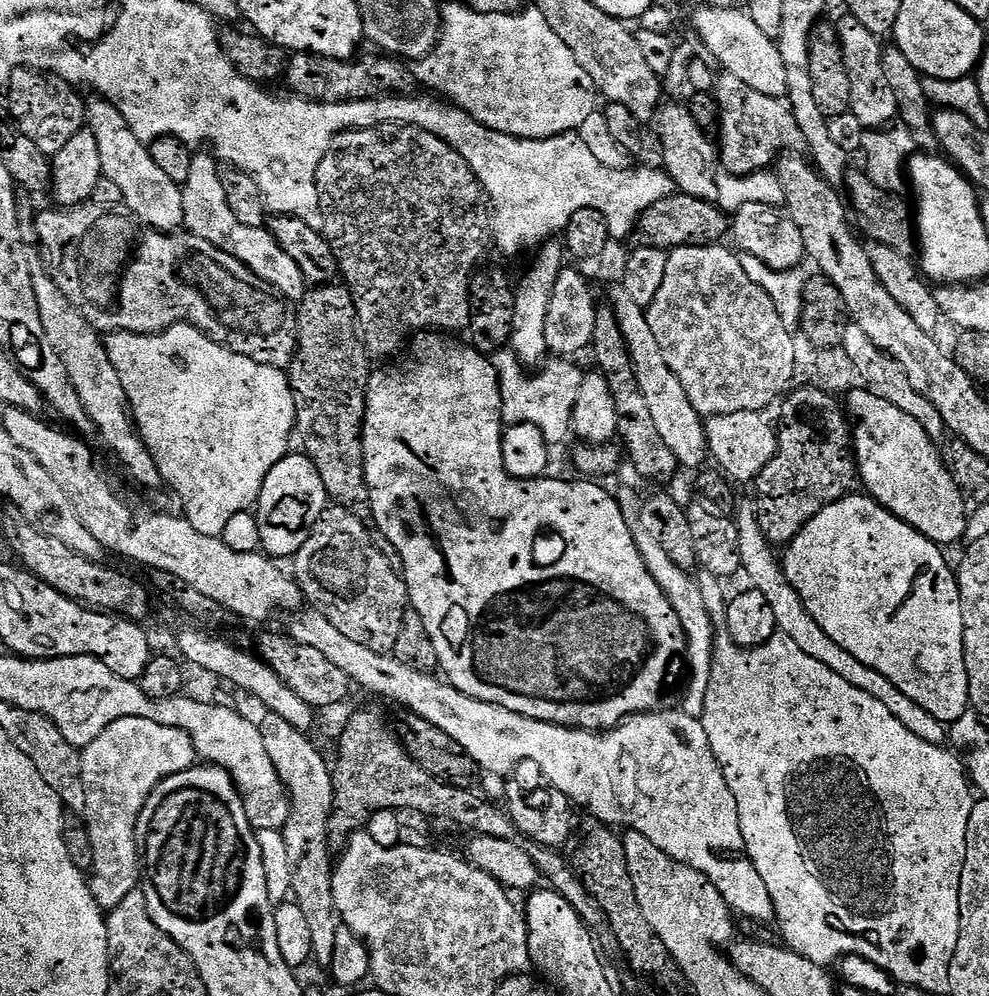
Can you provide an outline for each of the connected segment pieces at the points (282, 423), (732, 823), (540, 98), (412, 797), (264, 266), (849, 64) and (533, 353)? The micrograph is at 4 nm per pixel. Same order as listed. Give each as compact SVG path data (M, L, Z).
M176 324L167 332L160 332L156 336L135 336L133 332L114 332L107 337L106 344L114 370L118 370L118 378L122 378L122 386L128 395L130 411L140 430L140 436L158 466L161 481L165 485L169 484L176 491L176 496L180 499L181 506L184 507L183 519L188 520L190 526L198 530L198 534L223 537L227 523L239 512L249 511L259 501L260 491L266 482L266 474L270 474L272 467L281 458L289 455L288 443L291 442L292 436L294 440L294 429L297 427L296 394L292 391L289 373L283 368L262 366L242 354L231 352L229 348L223 348L197 328L191 328L189 324Z
M301 611L292 618L294 620L286 629L290 638L324 654L348 676L357 689L365 688L376 696L385 696L386 699L401 704L401 709L426 718L426 722L434 722L438 730L446 730L446 734L450 734L450 738L454 738L454 742L458 742L458 746L462 746L462 750L470 754L477 769L512 772L523 760L529 760L544 771L544 776L548 779L545 781L566 794L577 809L585 808L590 815L596 816L592 818L605 826L631 830L650 838L650 842L654 842L654 846L658 846L658 850L662 850L670 858L706 874L706 878L714 882L714 886L737 917L770 921L775 917L776 907L770 898L770 890L766 890L762 874L758 874L744 848L744 834L740 828L736 799L726 782L724 769L716 761L712 743L701 721L690 718L681 710L657 710L629 716L616 728L588 732L584 728L567 728L561 724L526 718L497 704L470 698L447 682L439 684L435 675L406 666L395 655L383 656L365 646L358 646L357 643L350 642L337 627L332 626L322 613L307 611Z
M462 2L444 4L440 10L442 35L427 56L415 61L410 72L420 84L425 84L445 101L472 115L490 130L512 135L518 139L549 139L564 133L575 133L590 114L597 111L598 93L590 74L582 70L578 58L554 34L550 22L539 8L529 7L529 12L475 12Z
M356 712L348 720L344 733L340 736L340 761L332 768L332 785L334 798L332 799L332 818L328 822L330 844L333 849L340 850L348 843L348 837L354 833L367 829L372 816L379 812L388 812L391 808L409 808L412 812L421 812L424 816L437 816L440 820L449 820L460 828L469 828L469 833L478 836L493 836L503 840L511 840L517 835L512 817L503 807L495 808L488 800L475 796L475 791L467 788L455 788L444 784L438 778L431 776L410 754L400 742L400 737L376 712Z
M193 155L190 176L182 185L184 194L184 228L192 235L218 246L226 254L238 258L265 284L271 286L281 297L296 302L305 295L306 272L301 261L290 254L271 235L267 227L256 227L239 220L227 201L222 186L221 169L216 169L215 155Z
M844 14L838 20L838 29L846 74L850 80L851 115L856 115L857 122L865 124L863 127L868 130L879 130L891 125L897 119L898 109L894 90L890 90L890 82L886 82L881 37L866 30L866 26L862 26L862 22L855 20L851 14Z
M558 240L544 242L535 253L536 260L527 270L520 284L514 290L512 313L512 338L511 349L525 367L537 367L549 353L546 346L546 316L550 306L550 297L554 292L554 284L561 276L566 261L565 245Z

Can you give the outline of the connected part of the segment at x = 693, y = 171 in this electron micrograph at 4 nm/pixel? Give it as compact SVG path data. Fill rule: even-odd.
M683 103L666 104L659 109L659 112L661 111L660 152L664 155L664 163L662 163L664 172L681 193L692 195L696 199L715 201L718 194L717 145L713 141L712 144L708 141L709 133L700 128Z

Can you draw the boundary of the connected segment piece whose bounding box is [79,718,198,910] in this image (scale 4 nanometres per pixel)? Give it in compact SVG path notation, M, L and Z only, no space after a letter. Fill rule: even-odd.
M118 718L118 722L114 722L106 728L94 740L90 742L90 746L86 746L80 753L81 756L81 780L79 787L84 790L84 820L88 823L88 840L92 843L92 876L90 872L90 887L92 897L96 900L96 904L101 910L116 909L127 896L137 891L139 880L142 880L142 844L138 839L136 841L136 827L140 824L140 815L149 807L148 799L159 789L164 780L169 780L172 776L177 776L180 772L187 772L189 768L197 763L196 748L192 745L192 740L187 732L171 728L170 726L158 726L154 722L150 722L146 718Z

